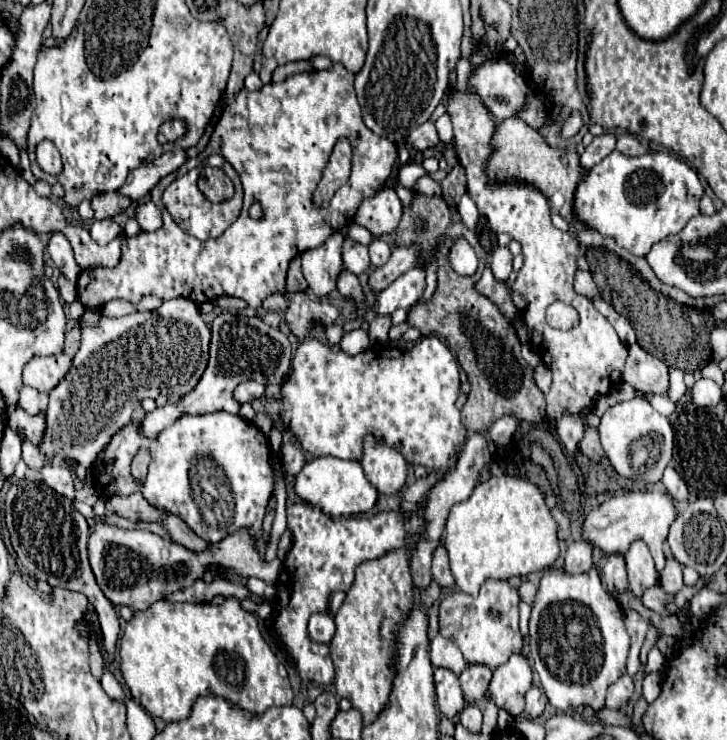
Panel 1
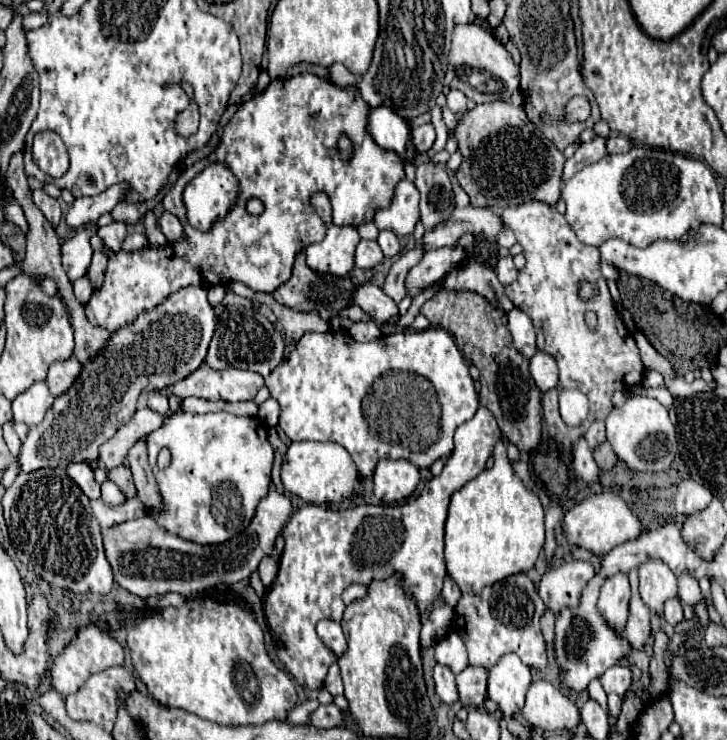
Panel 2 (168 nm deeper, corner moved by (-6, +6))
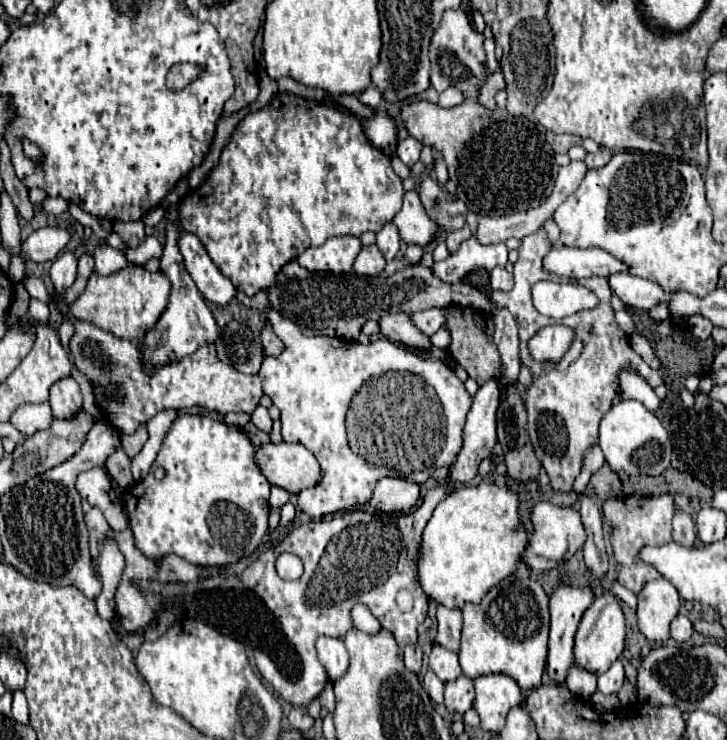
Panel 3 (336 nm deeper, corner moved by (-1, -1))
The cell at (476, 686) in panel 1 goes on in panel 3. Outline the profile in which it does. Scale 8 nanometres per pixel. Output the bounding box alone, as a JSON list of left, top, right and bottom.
[444,676,474,714]

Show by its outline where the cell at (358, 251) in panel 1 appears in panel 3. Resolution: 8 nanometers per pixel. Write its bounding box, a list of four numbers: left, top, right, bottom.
[354,244,386,276]

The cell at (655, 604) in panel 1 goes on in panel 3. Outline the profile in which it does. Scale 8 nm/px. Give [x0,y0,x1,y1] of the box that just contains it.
[670,612,692,642]

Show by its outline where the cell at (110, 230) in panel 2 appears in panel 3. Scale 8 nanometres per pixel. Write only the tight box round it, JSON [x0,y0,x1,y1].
[92,244,128,276]

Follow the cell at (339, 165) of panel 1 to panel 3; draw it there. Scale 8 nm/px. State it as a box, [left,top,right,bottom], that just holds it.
[298,236,360,272]

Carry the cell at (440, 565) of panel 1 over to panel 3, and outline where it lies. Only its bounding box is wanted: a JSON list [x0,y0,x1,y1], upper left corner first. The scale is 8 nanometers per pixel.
[436,604,462,652]

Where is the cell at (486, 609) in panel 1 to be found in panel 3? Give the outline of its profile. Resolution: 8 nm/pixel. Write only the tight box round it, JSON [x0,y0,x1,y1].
[460,576,548,688]

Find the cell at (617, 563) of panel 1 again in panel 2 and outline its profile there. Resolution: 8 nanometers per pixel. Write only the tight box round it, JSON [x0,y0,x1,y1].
[597,573,629,633]

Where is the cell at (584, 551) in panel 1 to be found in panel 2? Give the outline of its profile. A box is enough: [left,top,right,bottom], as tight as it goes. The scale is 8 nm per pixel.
[539,561,595,615]

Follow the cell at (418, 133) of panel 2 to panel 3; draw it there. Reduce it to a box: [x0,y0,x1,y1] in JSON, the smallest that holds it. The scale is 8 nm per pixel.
[396,136,422,168]

